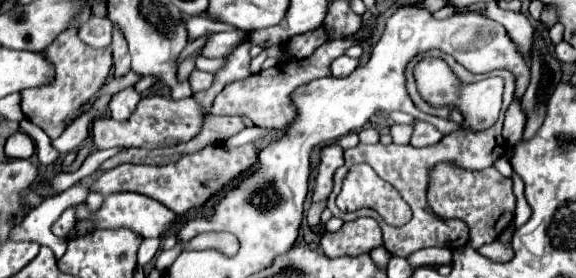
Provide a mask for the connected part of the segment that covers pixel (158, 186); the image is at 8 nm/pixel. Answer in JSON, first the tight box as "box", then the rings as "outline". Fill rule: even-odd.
{"box":[89,144,257,214],"outline":[[[245,144],[233,150],[227,150],[225,146],[209,146],[209,148],[203,148],[201,152],[185,154],[179,158],[177,164],[169,164],[169,166],[123,164],[121,168],[103,172],[99,180],[95,180],[89,186],[89,192],[99,192],[101,196],[107,196],[113,192],[137,192],[165,204],[175,214],[185,214],[187,210],[205,204],[213,194],[217,194],[223,186],[239,178],[255,164],[257,164],[257,148],[253,144]]]}

